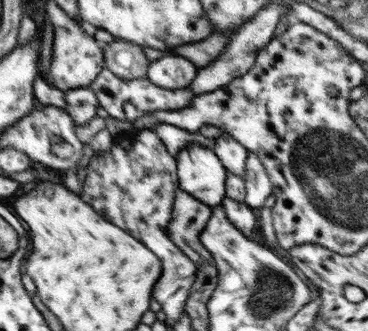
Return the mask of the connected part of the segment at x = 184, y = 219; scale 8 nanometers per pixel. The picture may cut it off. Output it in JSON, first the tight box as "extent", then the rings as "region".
{"extent":[166,185,213,270],"region":[[[179,185],[174,190],[171,222],[167,224],[166,231],[169,240],[192,260],[197,270],[203,263],[213,261],[210,252],[200,241],[200,232],[207,226],[211,212],[209,205],[182,191]]]}

